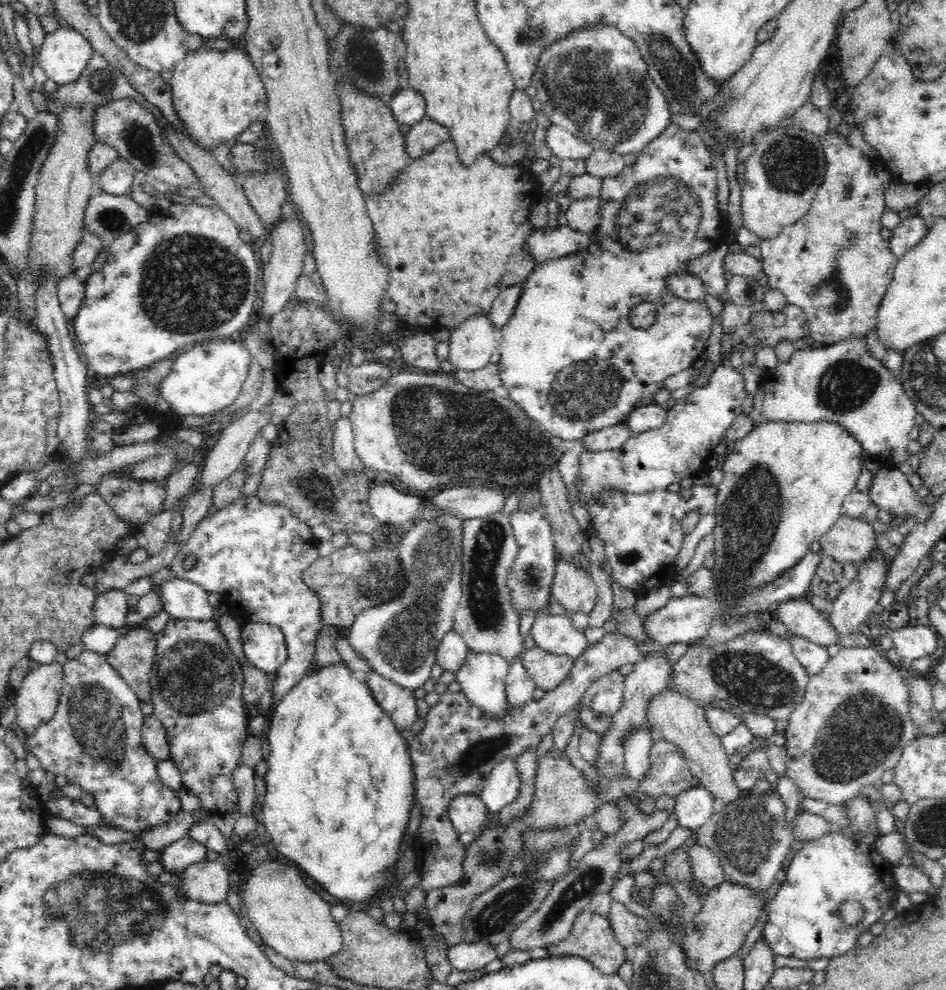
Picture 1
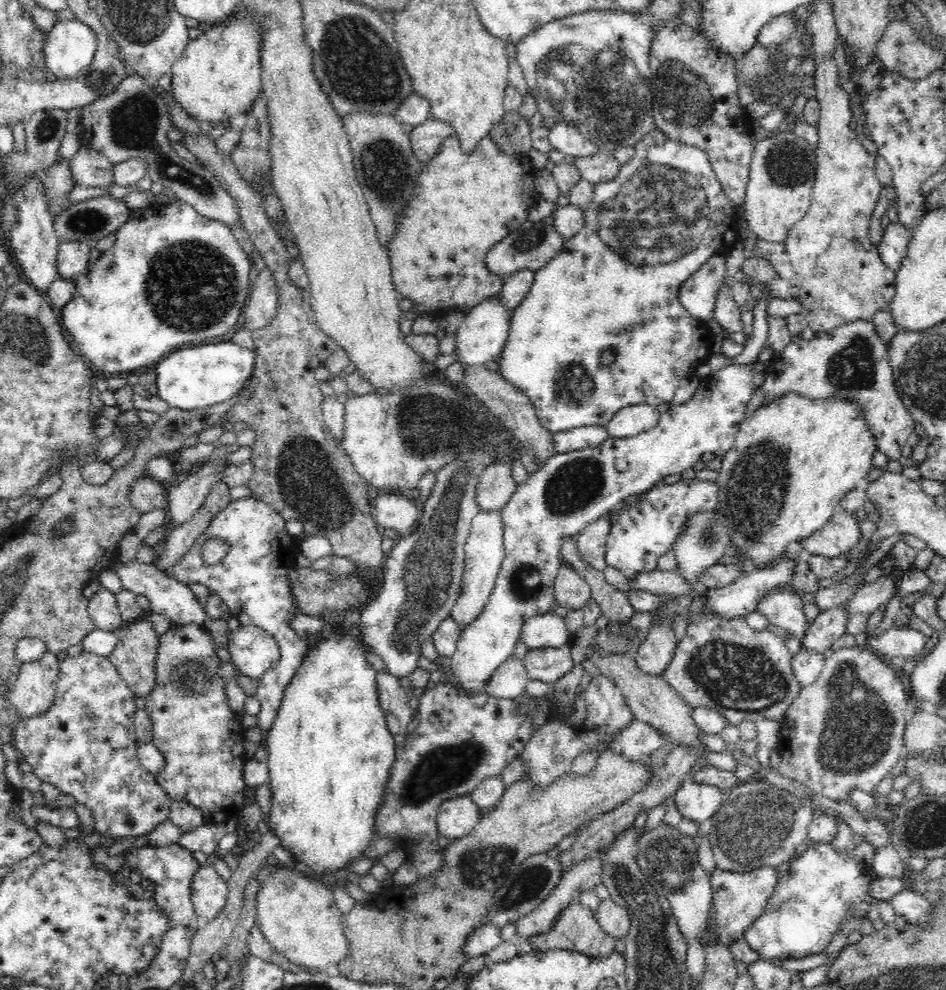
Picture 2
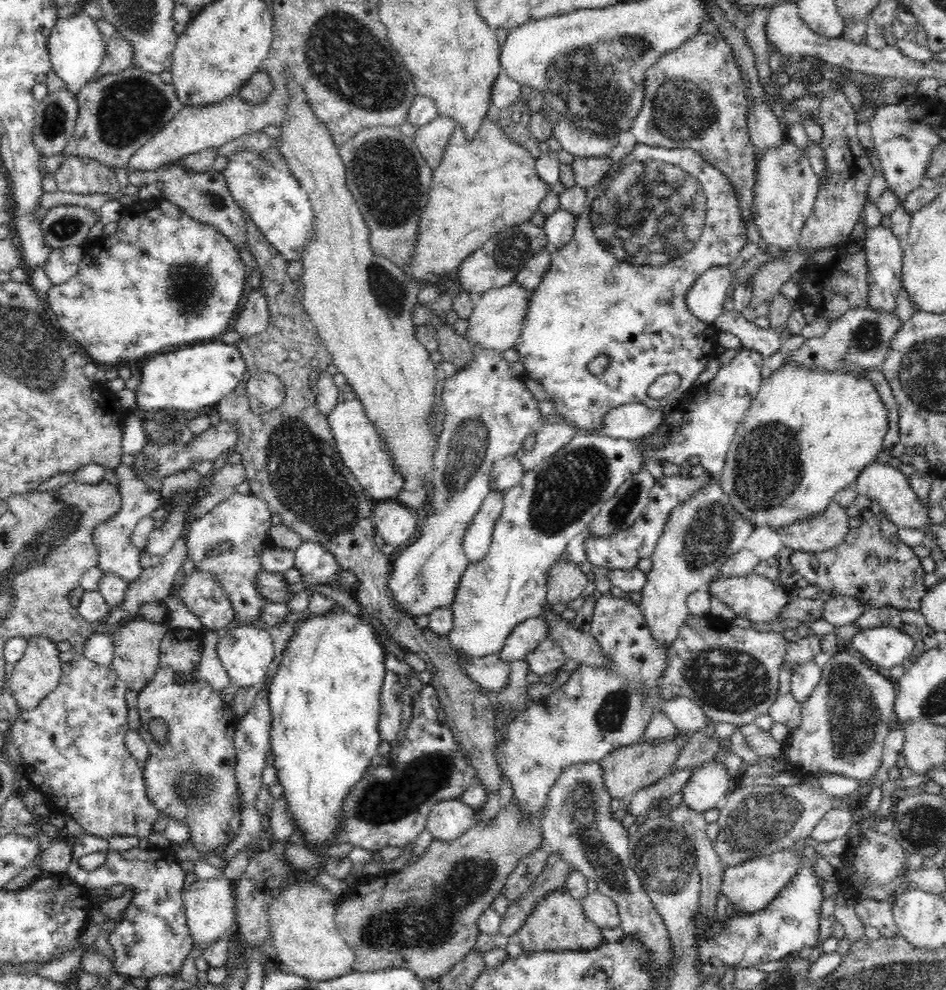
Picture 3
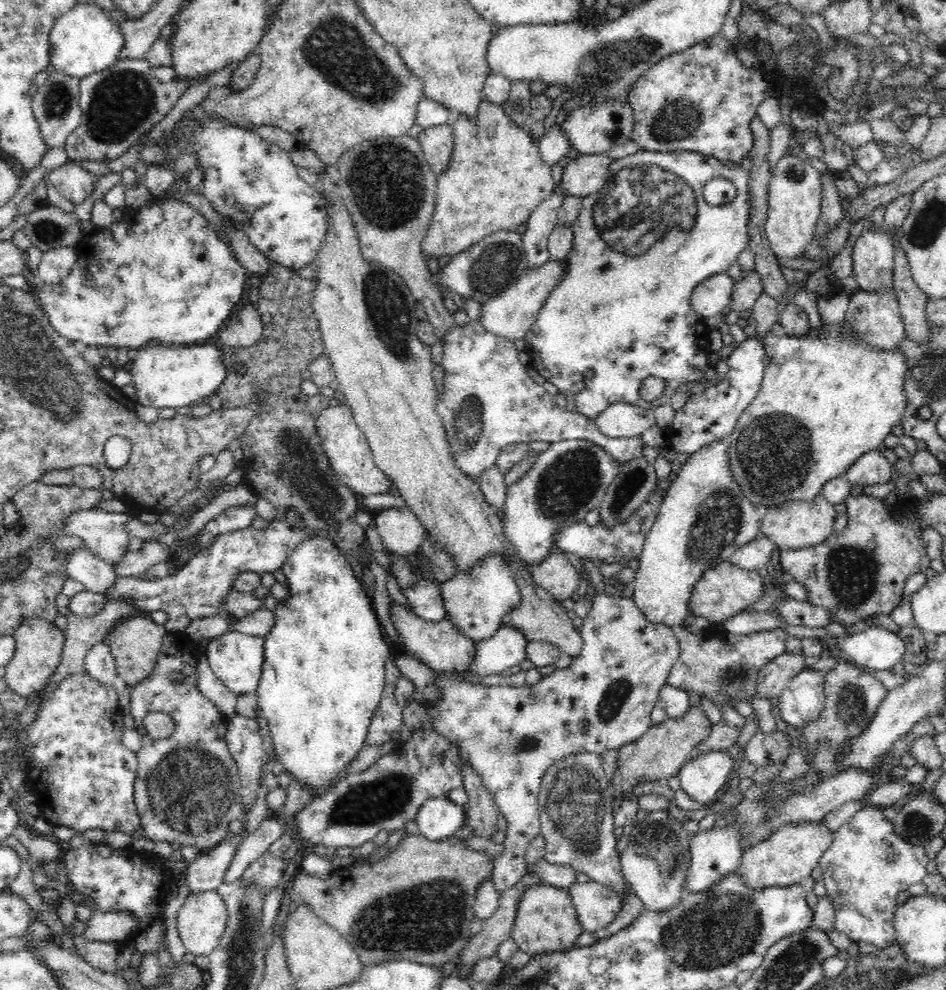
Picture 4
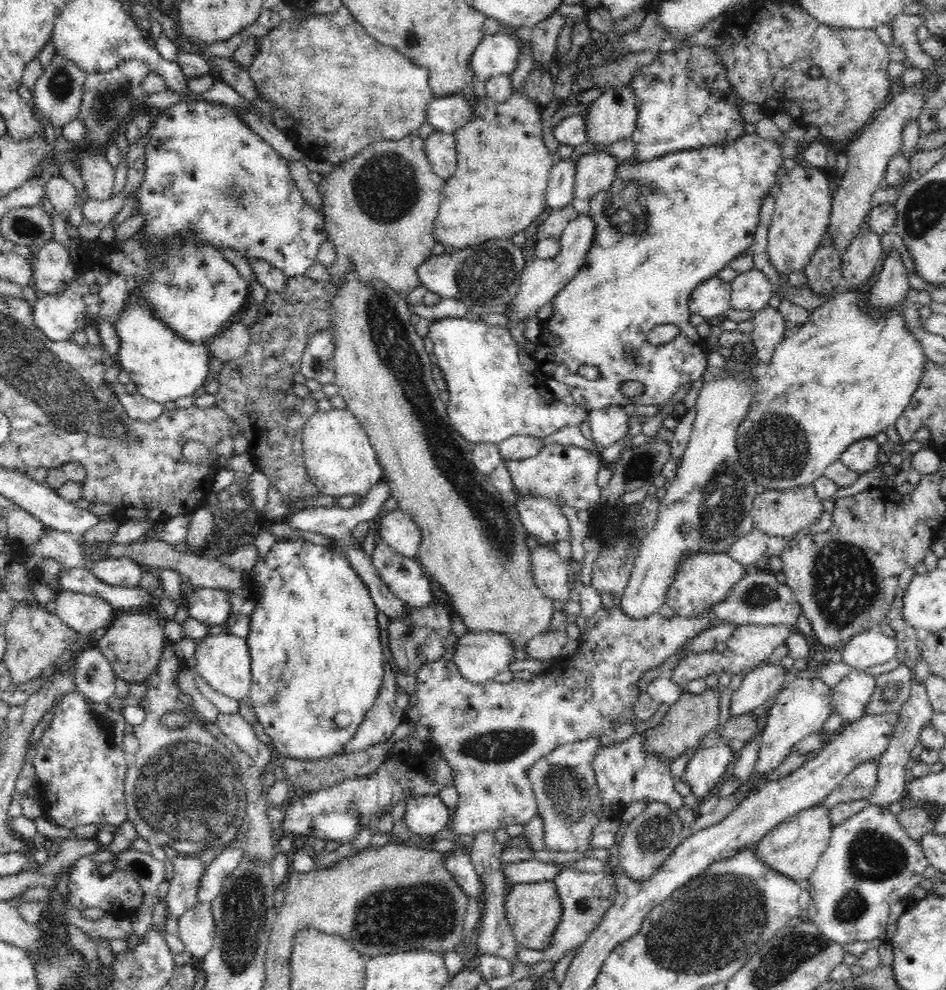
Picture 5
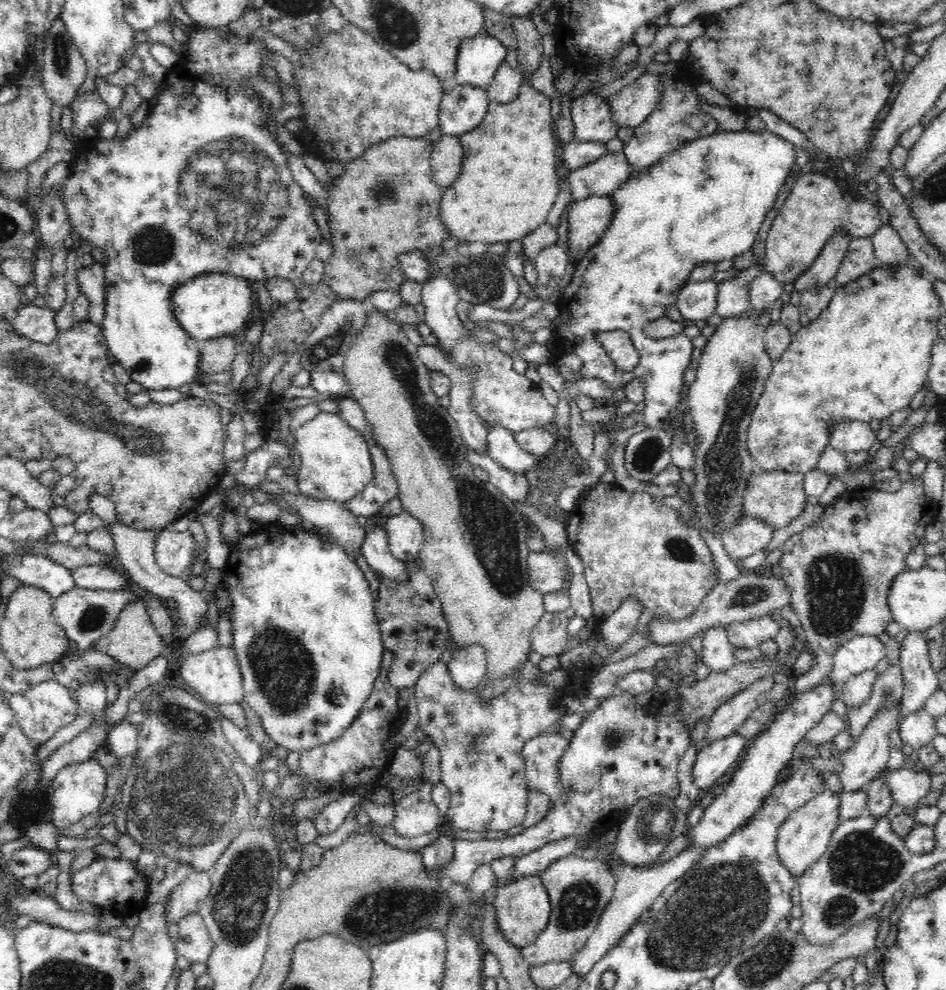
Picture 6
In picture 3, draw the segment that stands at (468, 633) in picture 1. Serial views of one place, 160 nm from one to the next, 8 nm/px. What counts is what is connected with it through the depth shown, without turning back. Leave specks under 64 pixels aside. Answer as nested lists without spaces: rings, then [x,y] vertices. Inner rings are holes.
[[[490,489],[463,538],[463,549],[470,563],[482,560],[488,552],[494,525],[503,511],[502,491]]]

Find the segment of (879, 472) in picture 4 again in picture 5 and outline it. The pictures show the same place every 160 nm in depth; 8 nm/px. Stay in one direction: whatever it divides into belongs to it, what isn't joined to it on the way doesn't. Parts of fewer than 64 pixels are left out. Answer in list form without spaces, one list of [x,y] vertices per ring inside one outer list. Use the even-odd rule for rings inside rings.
[[[863,438],[853,442],[841,455],[841,462],[859,474],[880,468],[878,451],[880,446],[875,439]]]

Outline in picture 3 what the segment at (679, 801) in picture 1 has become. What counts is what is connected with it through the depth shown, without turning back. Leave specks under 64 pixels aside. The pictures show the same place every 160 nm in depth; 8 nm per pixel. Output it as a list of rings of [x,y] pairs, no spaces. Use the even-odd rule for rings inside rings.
[[[712,759],[698,765],[693,768],[688,782],[683,786],[683,802],[698,813],[720,808],[727,798],[730,780],[725,763]]]

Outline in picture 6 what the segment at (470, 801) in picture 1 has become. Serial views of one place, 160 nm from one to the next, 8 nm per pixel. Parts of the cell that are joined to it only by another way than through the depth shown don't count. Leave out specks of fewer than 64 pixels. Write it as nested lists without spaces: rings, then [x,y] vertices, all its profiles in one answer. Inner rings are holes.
[[[422,781],[419,789],[406,795],[395,806],[395,816],[391,824],[398,836],[414,838],[434,832],[444,823],[438,807],[432,799],[434,784]]]

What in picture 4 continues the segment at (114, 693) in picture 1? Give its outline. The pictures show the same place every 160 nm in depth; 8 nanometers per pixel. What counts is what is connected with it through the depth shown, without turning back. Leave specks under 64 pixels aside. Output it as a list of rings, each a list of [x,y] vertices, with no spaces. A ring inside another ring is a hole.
[[[83,670],[82,673],[75,675],[73,678],[64,680],[52,693],[45,696],[45,702],[41,705],[40,711],[35,722],[29,727],[26,738],[23,740],[23,747],[26,752],[31,752],[31,759],[26,768],[26,778],[32,785],[32,792],[37,797],[36,805],[40,809],[40,815],[52,826],[69,826],[78,832],[84,830],[99,828],[110,832],[133,833],[141,828],[140,815],[134,799],[134,783],[137,775],[137,756],[123,744],[123,735],[125,725],[123,724],[123,712],[120,709],[120,699],[116,693],[115,686],[111,688],[104,687],[104,684],[88,677],[88,673]]]

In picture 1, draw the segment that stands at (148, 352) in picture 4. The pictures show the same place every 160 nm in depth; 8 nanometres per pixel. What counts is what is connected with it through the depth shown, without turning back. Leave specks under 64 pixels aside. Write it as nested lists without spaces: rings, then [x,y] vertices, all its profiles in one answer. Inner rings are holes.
[[[220,340],[220,342],[199,342],[195,344],[194,348],[186,348],[180,352],[180,356],[176,356],[176,360],[173,360],[172,372],[167,374],[160,384],[160,395],[164,397],[164,400],[172,407],[177,416],[188,414],[196,416],[212,415],[230,406],[238,398],[252,364],[253,356],[246,349],[242,340],[228,340],[228,342]]]

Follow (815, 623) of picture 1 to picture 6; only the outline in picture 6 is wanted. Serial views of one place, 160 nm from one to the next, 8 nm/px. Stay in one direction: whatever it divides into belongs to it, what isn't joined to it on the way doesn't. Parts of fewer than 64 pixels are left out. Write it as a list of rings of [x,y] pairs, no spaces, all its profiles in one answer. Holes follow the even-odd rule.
[[[598,480],[593,485],[587,486],[573,506],[573,509],[568,512],[568,520],[565,523],[565,529],[567,530],[568,544],[574,547],[574,552],[578,554],[584,567],[584,578],[587,582],[590,596],[593,604],[593,616],[597,621],[601,621],[608,618],[617,608],[626,602],[628,598],[635,598],[642,603],[644,610],[652,610],[653,619],[656,618],[669,618],[670,620],[682,620],[682,618],[690,618],[694,614],[695,610],[702,604],[706,595],[714,590],[716,586],[716,570],[712,563],[712,553],[710,548],[706,545],[706,542],[700,536],[698,529],[686,525],[680,517],[679,512],[672,507],[668,507],[662,501],[658,501],[654,496],[646,492],[629,492],[623,489],[616,483],[606,483],[602,480]]]

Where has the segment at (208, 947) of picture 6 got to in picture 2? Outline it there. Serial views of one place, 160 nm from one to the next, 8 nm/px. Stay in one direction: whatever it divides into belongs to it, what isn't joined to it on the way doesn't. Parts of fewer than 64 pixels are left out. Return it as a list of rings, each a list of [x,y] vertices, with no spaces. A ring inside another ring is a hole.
[[[212,864],[200,867],[193,876],[191,901],[197,916],[214,920],[226,906],[229,886],[214,870]]]

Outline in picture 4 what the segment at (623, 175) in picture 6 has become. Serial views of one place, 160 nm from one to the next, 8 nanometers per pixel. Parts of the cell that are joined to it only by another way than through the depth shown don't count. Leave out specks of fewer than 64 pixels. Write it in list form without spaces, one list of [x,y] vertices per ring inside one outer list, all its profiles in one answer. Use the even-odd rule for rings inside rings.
[[[579,154],[563,168],[561,192],[566,196],[586,199],[592,194],[604,193],[608,187],[608,170],[613,159],[604,154]]]

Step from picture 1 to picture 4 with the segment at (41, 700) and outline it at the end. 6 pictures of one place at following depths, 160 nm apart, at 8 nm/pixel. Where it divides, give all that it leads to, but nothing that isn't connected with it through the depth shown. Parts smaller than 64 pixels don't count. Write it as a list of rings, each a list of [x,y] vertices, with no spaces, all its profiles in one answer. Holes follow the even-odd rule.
[[[25,618],[14,631],[16,648],[12,660],[6,665],[5,680],[9,689],[27,701],[30,697],[38,695],[48,686],[52,674],[60,665],[61,656],[66,640],[65,632],[54,622],[46,619]]]

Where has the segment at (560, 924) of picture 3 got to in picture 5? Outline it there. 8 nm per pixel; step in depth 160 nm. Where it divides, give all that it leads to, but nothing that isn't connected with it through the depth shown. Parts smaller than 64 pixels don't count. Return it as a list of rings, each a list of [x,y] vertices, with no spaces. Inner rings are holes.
[[[538,881],[509,885],[505,902],[507,921],[517,945],[530,950],[546,950],[561,917],[561,900],[553,881]]]

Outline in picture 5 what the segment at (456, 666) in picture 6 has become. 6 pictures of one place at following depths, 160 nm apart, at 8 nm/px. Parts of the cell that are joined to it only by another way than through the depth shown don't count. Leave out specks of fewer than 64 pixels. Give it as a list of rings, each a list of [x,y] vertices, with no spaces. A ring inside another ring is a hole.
[[[467,632],[457,640],[453,662],[464,679],[474,684],[485,684],[508,670],[509,665],[521,655],[501,633]]]

